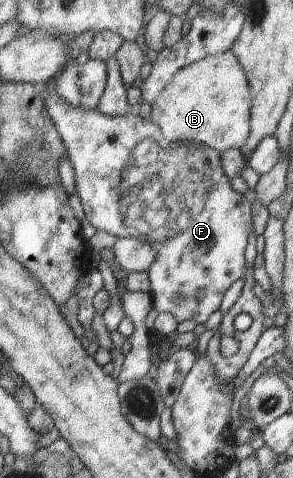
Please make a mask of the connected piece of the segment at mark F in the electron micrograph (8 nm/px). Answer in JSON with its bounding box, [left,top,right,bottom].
[46,82,268,384]

